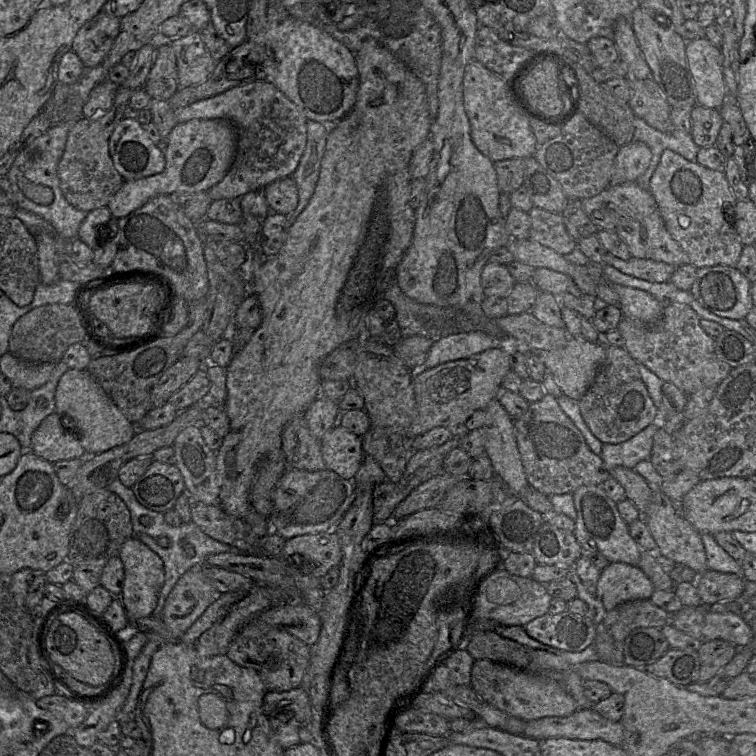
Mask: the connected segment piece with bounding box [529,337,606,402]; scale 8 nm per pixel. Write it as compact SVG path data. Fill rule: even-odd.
M571 337L564 346L553 350L531 349L539 357L546 371L551 373L563 395L576 400L583 397L594 381L597 371L606 357L605 345L601 342L588 342L581 338Z

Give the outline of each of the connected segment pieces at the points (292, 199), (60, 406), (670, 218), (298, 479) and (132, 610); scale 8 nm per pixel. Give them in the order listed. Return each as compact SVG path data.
M291 176L270 183L264 194L271 212L288 215L297 207L298 189Z
M69 368L60 378L55 393L55 412L77 434L86 456L97 455L131 440L137 425L130 423L103 388L86 370Z
M665 150L651 177L649 191L656 201L667 231L688 255L691 264L697 268L718 264L736 265L744 245L735 226L728 221L730 217L734 220L733 209L731 208L728 214L725 212L725 216L723 214L725 207L733 207L737 201L723 172L707 168L696 161L687 160L671 150Z
M288 467L273 492L274 507L268 517L271 532L288 540L300 535L335 531L355 498L354 480L344 479L328 469L310 472Z
M136 537L127 539L117 554L124 566L125 579L120 595L130 625L137 620L152 615L157 606L165 573L162 559Z

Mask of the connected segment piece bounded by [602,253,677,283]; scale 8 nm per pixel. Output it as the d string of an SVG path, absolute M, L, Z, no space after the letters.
M609 253L603 256L602 264L613 266L624 274L657 283L669 281L677 268L651 259L630 257L628 260L623 260Z

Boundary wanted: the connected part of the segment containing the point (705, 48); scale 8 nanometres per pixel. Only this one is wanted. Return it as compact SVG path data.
M703 37L687 41L685 53L695 83L697 104L719 109L727 100L727 88L723 76L720 48L712 44L706 37Z

